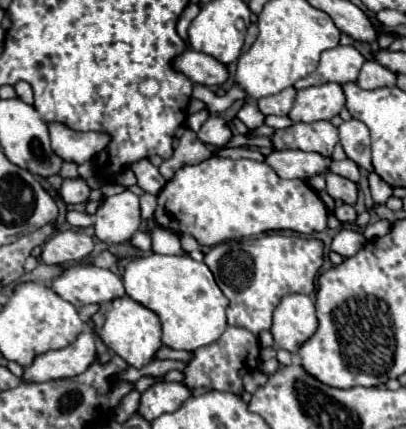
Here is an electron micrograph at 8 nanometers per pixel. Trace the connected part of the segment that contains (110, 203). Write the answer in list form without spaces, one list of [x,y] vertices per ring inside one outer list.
[[[125,189],[123,193],[103,197],[95,217],[95,235],[105,243],[125,243],[139,231],[139,197]]]

